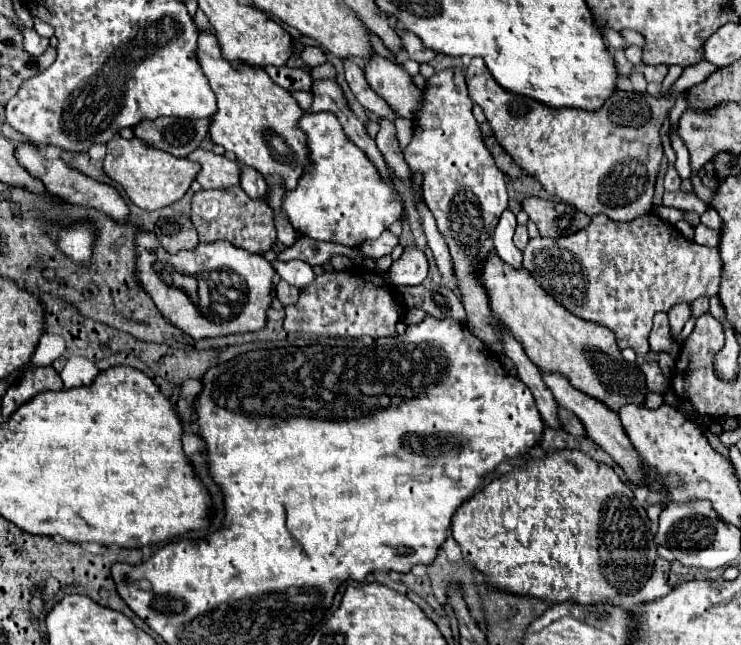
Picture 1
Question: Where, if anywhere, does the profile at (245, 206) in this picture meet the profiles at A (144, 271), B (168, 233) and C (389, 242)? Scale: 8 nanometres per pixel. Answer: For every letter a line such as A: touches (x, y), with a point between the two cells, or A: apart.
A: touches (231, 244)
B: touches (195, 227)
C: apart

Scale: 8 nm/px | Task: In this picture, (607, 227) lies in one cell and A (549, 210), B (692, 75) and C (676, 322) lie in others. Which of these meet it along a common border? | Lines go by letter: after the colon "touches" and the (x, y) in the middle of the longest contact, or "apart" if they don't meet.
A: touches (566, 235)
B: touches (620, 220)
C: touches (677, 303)

